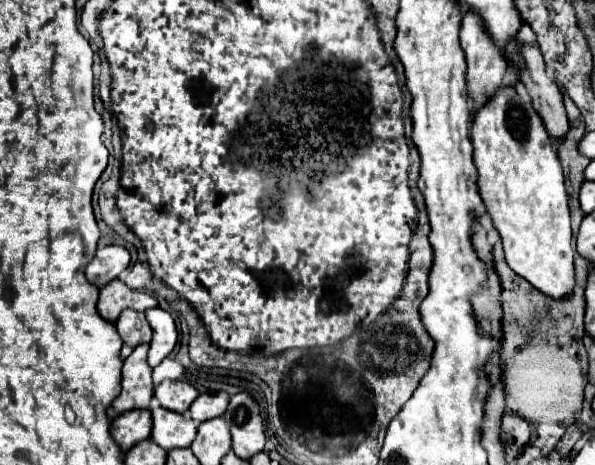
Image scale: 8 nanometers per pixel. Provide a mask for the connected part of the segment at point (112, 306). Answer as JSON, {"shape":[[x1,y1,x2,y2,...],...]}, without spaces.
{"shape":[[112,280,110,284,106,284,100,290,100,298,98,298,98,312,108,322,116,322,120,312,126,308,142,312,142,310,156,308,156,306,158,302,154,296,150,296,148,292,132,290,120,280]]}

